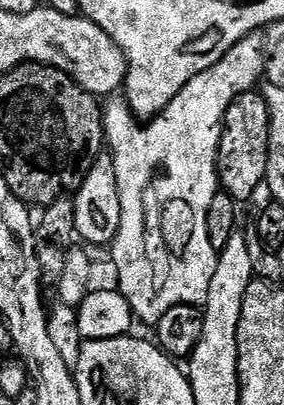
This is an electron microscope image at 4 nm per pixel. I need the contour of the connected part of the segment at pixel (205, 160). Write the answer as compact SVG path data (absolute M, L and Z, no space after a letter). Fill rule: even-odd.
M261 31L246 36L216 66L204 70L204 74L196 74L176 98L160 115L153 120L143 123L134 115L130 105L122 98L110 98L105 101L102 113L102 126L104 129L104 140L108 145L109 155L114 158L114 169L116 170L116 186L120 190L120 214L150 214L156 212L156 216L162 214L166 208L168 196L174 200L184 200L184 216L186 216L186 230L184 238L172 238L172 260L158 258L162 252L156 250L156 266L150 264L146 252L136 252L136 250L146 250L142 246L150 242L142 242L146 238L136 238L144 236L138 232L138 226L150 226L150 224L138 224L138 222L120 222L120 230L116 234L112 245L112 258L116 262L116 270L120 270L120 282L118 290L122 292L124 298L131 304L135 317L139 321L157 326L160 318L172 310L172 306L181 304L193 304L195 306L205 305L210 287L212 286L212 274L216 274L216 262L218 252L212 250L212 242L208 242L208 206L212 206L212 198L220 191L218 183L218 147L222 137L222 123L226 117L228 106L240 94L255 91L259 87L258 79L261 81L266 74L266 56L262 52L266 45L265 35Z

